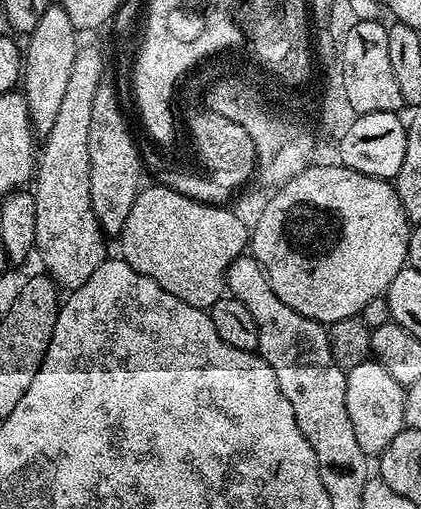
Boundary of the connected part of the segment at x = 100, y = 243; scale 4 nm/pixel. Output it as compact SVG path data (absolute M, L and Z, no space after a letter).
M87 46L80 47L75 61L73 62L73 74L69 74L69 83L65 85L65 95L61 102L61 107L57 110L57 122L53 122L53 130L49 130L49 134L45 137L41 144L41 155L37 160L37 171L33 177L33 195L37 202L37 238L35 239L35 247L37 249L37 256L43 259L46 275L50 276L55 281L60 289L70 290L79 288L89 278L89 274L93 274L93 270L97 270L97 266L101 266L103 260L108 259L109 252L107 252L108 241L105 239L105 233L101 225L97 222L97 218L93 214L93 202L89 194L89 122L93 122L93 98L97 94L97 86L104 83L105 76L103 76L103 56L95 48L87 48Z

